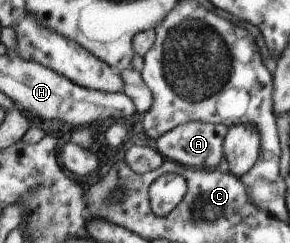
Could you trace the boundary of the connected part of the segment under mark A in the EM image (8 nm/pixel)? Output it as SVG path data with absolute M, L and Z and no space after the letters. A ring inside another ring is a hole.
M189 122L155 140L156 151L166 159L192 168L216 168L225 159L226 124Z

